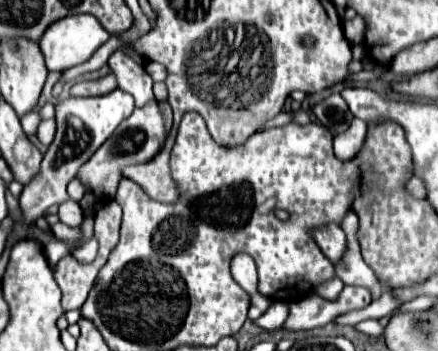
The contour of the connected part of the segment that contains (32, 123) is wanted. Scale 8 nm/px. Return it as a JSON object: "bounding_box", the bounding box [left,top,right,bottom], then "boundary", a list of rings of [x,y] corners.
{"bounding_box":[21,111,41,135],"boundary":[[[33,111],[33,113],[25,115],[25,119],[21,119],[21,125],[23,125],[25,135],[37,135],[37,127],[39,127],[39,123],[41,123],[39,111]]]}

